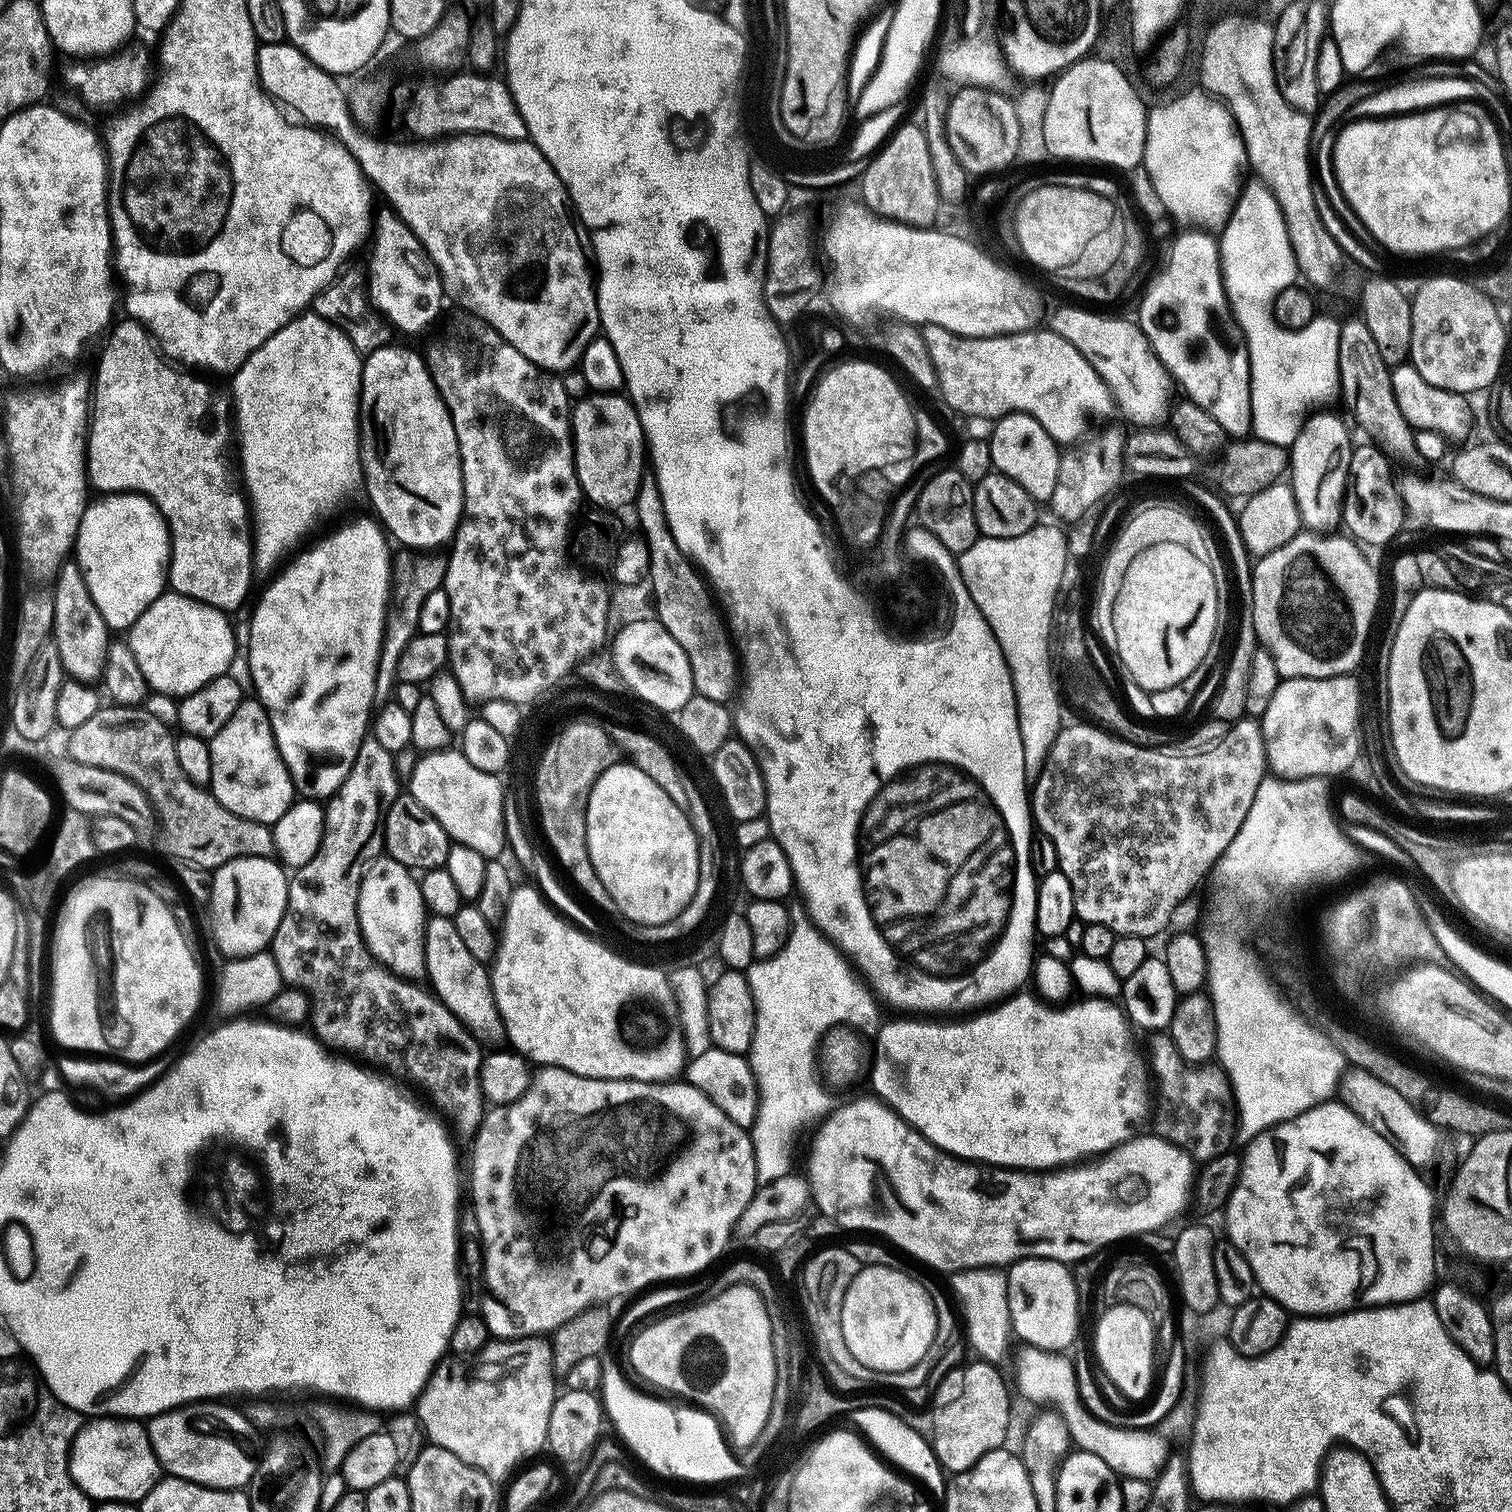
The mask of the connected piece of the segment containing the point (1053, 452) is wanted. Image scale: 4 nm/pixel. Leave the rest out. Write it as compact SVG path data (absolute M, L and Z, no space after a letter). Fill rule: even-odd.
M1008 412L993 424L996 425L992 428L992 436L987 437L993 469L1018 482L1018 486L1022 486L1022 490L1026 490L1032 500L1051 501L1054 490L1062 479L1061 449L1050 438L1050 434L1042 430L1042 422L1035 420L1029 412Z

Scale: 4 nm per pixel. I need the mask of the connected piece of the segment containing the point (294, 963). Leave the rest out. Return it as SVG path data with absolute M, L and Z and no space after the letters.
M369 734L364 737L362 746L358 746L358 755L354 758L354 766L350 766L350 774L346 774L346 782L342 782L342 786L338 786L338 790L327 801L324 809L324 833L322 834L322 842L318 846L318 854L314 854L314 858L310 858L310 862L306 862L306 866L295 869L291 873L288 881L288 901L286 902L286 910L282 914L282 922L278 926L278 930L274 934L270 951L278 962L278 968L282 970L284 980L292 986L299 986L301 989L307 990L313 996L310 1004L310 1024L314 1029L315 1035L321 1041L329 1045L336 1045L340 1050L352 1052L361 1052L364 1056L369 1056L372 1060L384 1060L387 1056L400 1056L400 1060L418 1076L422 1081L426 1082L436 1093L439 1094L444 1105L459 1118L464 1126L475 1130L480 1127L480 1122L484 1118L486 1111L486 1101L484 1099L484 1091L480 1089L480 1062L482 1059L482 1051L476 1045L475 1040L468 1032L469 1029L461 1023L460 1019L451 1012L444 1003L436 997L435 992L429 990L423 983L417 982L412 978L405 978L397 972L393 972L391 968L383 964L379 958L371 952L366 942L364 934L360 929L358 922L358 890L362 886L362 878L366 874L366 870L372 865L372 861L385 851L384 846L384 823L386 822L386 814L390 810L390 806L396 801L397 796L402 792L402 779L396 772L396 757L390 750L385 750L382 742L378 738Z

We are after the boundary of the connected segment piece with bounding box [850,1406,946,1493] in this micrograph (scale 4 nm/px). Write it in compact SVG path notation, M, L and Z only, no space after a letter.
M873 1406L862 1407L852 1412L850 1419L857 1424L855 1427L862 1433L862 1444L868 1456L873 1460L886 1460L894 1464L902 1476L902 1482L906 1482L908 1486L914 1480L922 1482L929 1493L945 1491L946 1473L932 1452L931 1443L923 1440L900 1416Z

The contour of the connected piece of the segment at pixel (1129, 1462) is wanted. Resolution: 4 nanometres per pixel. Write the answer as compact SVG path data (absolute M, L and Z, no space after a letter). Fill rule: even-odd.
M1029 1347L1028 1353L1020 1360L1020 1373L1016 1380L1020 1383L1020 1388L1024 1391L1024 1396L1028 1400L1037 1400L1040 1406L1045 1405L1046 1400L1053 1398L1054 1401L1061 1402L1058 1408L1063 1414L1065 1422L1069 1426L1069 1434L1074 1438L1075 1447L1078 1449L1081 1444L1082 1452L1088 1448L1096 1448L1098 1458L1102 1458L1112 1468L1113 1472L1124 1476L1133 1476L1143 1480L1155 1481L1156 1475L1164 1468L1166 1459L1166 1440L1156 1430L1141 1430L1139 1428L1116 1428L1112 1424L1102 1422L1098 1418L1091 1416L1085 1409L1078 1394L1076 1385L1076 1370L1070 1363L1067 1364L1063 1355L1054 1352L1041 1352L1038 1348Z

